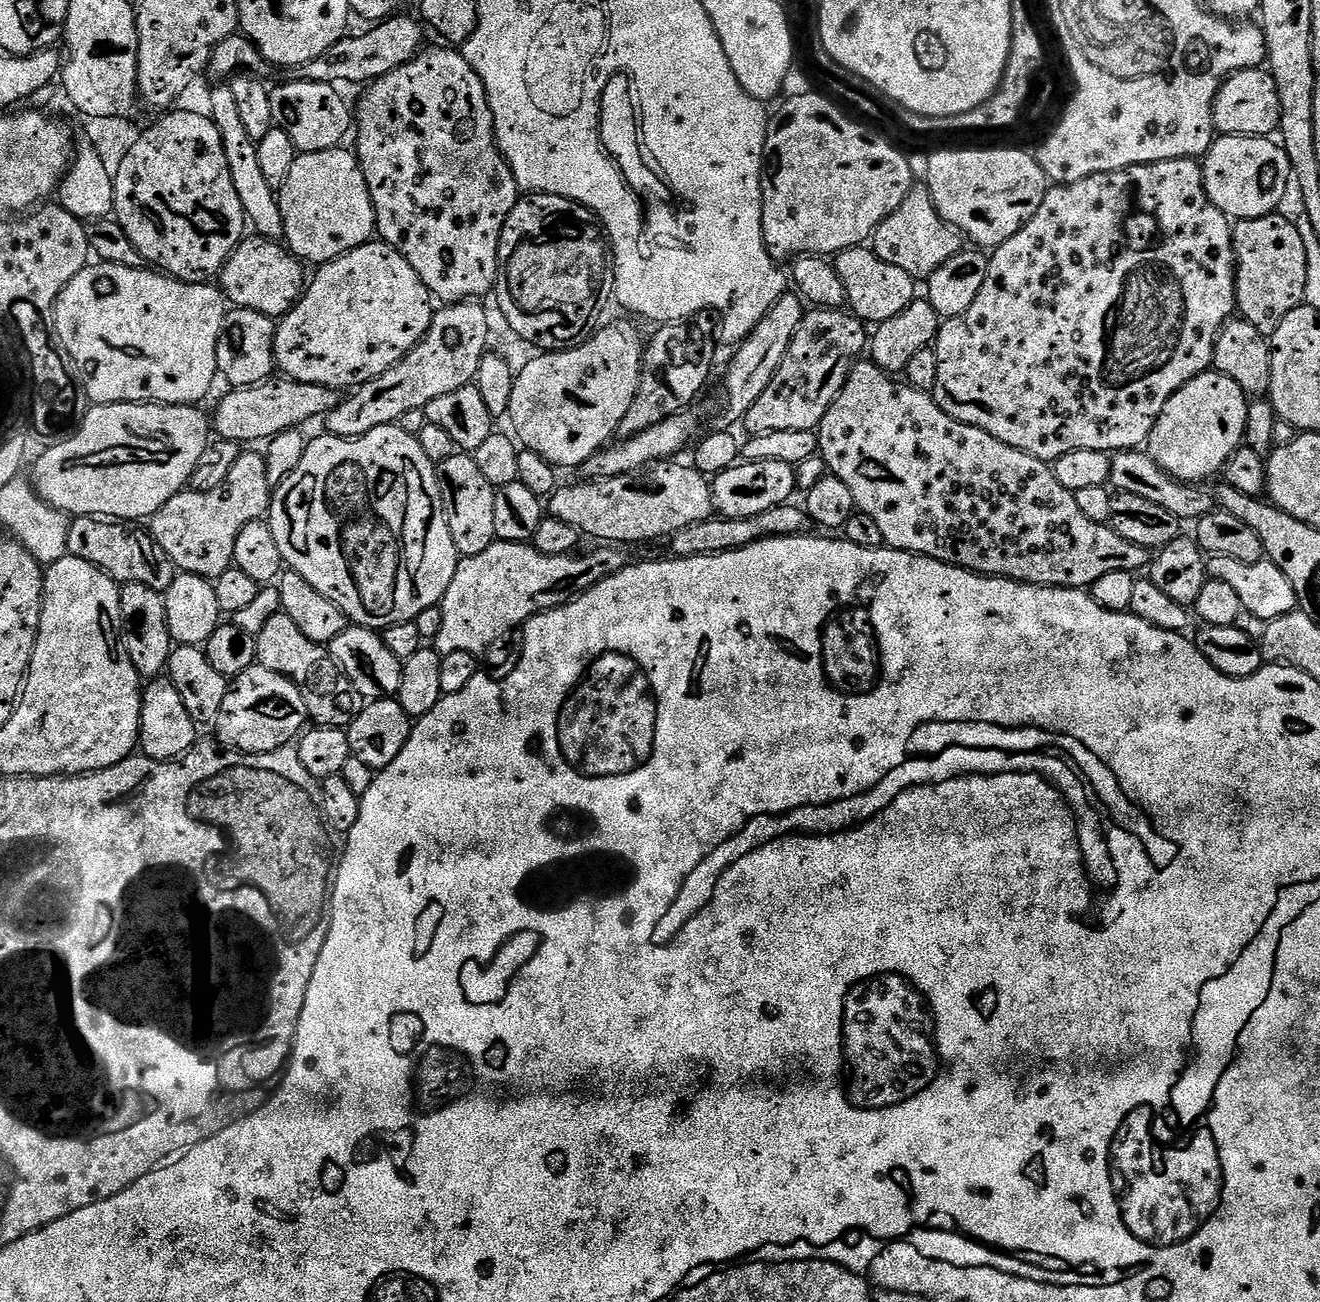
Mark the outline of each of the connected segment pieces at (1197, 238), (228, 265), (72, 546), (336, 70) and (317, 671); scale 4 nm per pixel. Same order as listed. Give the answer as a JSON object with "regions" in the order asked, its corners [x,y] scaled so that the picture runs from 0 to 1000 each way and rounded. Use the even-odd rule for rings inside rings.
{"regions":[[[[905,122],[884,123],[877,126],[863,126],[858,129],[829,134],[826,137],[820,137],[813,141],[801,141],[795,144],[792,152],[789,152],[789,158],[786,158],[786,164],[783,164],[783,167],[780,167],[780,171],[777,171],[777,174],[774,174],[774,177],[771,177],[771,180],[768,180],[768,183],[765,183],[762,187],[758,187],[748,197],[747,217],[744,217],[744,223],[741,223],[741,229],[738,229],[735,238],[732,238],[732,241],[723,243],[713,248],[712,255],[709,257],[708,265],[711,272],[711,293],[708,302],[709,310],[714,316],[720,318],[720,321],[723,321],[730,326],[741,327],[741,330],[747,330],[747,333],[756,336],[756,339],[762,339],[762,343],[768,343],[771,346],[774,346],[777,349],[792,355],[799,355],[802,352],[805,352],[805,349],[811,349],[814,346],[832,346],[833,347],[845,349],[846,347],[857,347],[869,342],[871,330],[874,327],[877,318],[880,318],[882,310],[893,298],[898,296],[904,290],[910,289],[911,286],[918,283],[920,266],[923,257],[927,253],[928,249],[934,245],[936,240],[936,196],[933,191],[933,174],[934,170],[929,164],[923,161],[923,158],[920,158],[917,155],[917,152],[912,145],[911,128]]],[[[186,183],[182,185],[170,202],[170,207],[165,210],[165,220],[173,234],[191,237],[193,240],[207,244],[214,244],[230,227],[231,204],[222,197],[214,187],[199,183],[193,184]]],[[[72,396],[57,397],[52,403],[52,426],[74,435],[84,445],[93,450],[107,449],[125,455],[132,447],[135,437],[130,429],[118,418],[114,408],[109,409],[103,401],[80,401]]],[[[303,12],[295,12],[293,15],[280,21],[282,22],[274,25],[273,28],[261,27],[261,30],[253,32],[253,35],[250,35],[250,38],[247,38],[247,41],[223,53],[223,61],[254,65],[257,65],[258,61],[261,61],[264,65],[276,66],[295,57],[295,54],[302,54],[302,51],[311,48],[322,36],[321,25],[323,25],[323,22],[314,12],[312,12],[313,13]]],[[[215,469],[208,472],[193,490],[195,509],[223,524],[232,539],[234,554],[247,559],[261,559],[266,556],[271,546],[271,535],[246,495],[235,493]]]]}

